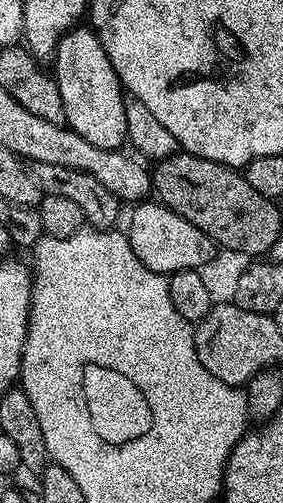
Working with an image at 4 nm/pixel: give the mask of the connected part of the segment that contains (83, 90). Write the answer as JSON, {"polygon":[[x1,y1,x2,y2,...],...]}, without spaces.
{"polygon":[[74,25,61,36,57,43,52,74,57,81,59,97,63,97,65,123,79,137,91,141,99,149,116,151,127,143,126,92,111,65,111,57,103,49,92,26]]}

